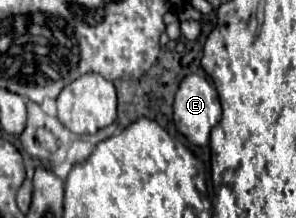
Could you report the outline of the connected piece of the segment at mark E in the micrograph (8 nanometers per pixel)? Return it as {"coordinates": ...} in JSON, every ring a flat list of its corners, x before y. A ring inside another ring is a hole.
{"coordinates":[[189,74,179,84,173,104,173,120,177,130,195,146,205,146,213,126,221,120,221,104,217,90,197,74]]}

